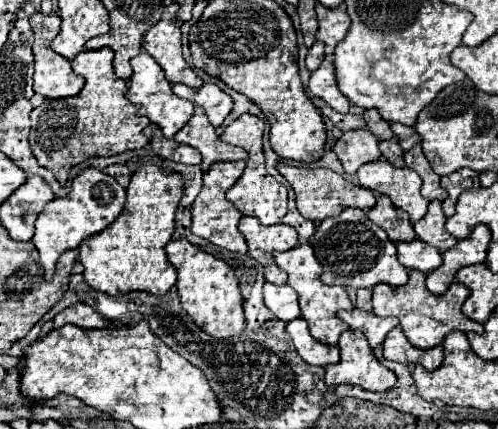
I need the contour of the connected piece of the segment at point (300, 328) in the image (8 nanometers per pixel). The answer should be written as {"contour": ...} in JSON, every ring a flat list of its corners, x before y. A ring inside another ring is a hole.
{"contour":[[297,318,297,320,289,322,287,332,291,334,291,340,293,340,293,346,295,346,297,354,307,364,329,366,329,364,339,362,339,346,325,346,325,344,317,342,315,338,311,338,311,334,307,330,307,322,303,318]]}

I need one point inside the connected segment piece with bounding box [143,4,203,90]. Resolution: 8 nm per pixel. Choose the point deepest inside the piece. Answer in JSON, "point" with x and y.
{"point":[163,41]}

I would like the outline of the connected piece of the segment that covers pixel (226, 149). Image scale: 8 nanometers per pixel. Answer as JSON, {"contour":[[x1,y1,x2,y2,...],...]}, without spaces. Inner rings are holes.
{"contour":[[195,106,193,118,175,134,175,140,183,142,183,144,189,144,189,146,193,146,201,152,203,172,207,172,213,162,241,160,241,158,249,156,243,148,225,144,217,136,217,130,211,126,211,122,209,122,209,118,207,118,207,114,203,112,201,106]]}

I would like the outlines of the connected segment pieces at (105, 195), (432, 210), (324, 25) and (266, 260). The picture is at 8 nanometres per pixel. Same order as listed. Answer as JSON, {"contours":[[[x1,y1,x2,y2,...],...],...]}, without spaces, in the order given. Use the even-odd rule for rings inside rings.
{"contours":[[[87,168,73,180,67,198,55,198,53,202,49,202,37,216,33,236,33,244,39,252,41,266,45,268,45,278,53,278,57,258,63,252,79,248,79,244,85,238,95,236,103,232,107,226,111,226,123,214,125,198,127,198,125,188,113,176,95,168]],[[433,200,429,204,429,212,413,224,415,234,419,240,435,246,439,252,445,252,457,244,457,240,445,230,445,214,441,210,441,202]],[[321,4,315,6,317,18,319,18,319,30,317,30,317,40,325,42,325,54,333,54,335,46,345,38,349,26,351,26,351,18,345,10,345,4,341,4,339,8,325,8]],[[243,216,239,224,239,232,245,236,249,244,249,254,263,264,265,278,271,284,287,284,287,272,283,272,275,260,275,250,291,250,297,246,297,230,287,224,261,226,261,222,253,216]]]}

